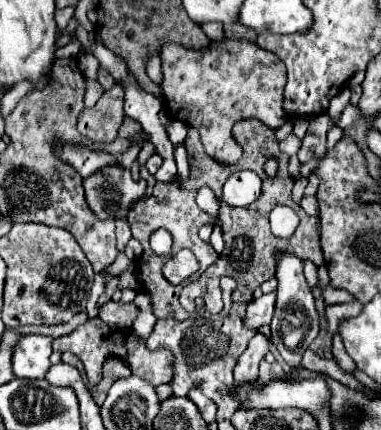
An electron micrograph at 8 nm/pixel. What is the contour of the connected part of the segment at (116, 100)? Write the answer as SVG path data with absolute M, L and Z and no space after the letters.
M123 88L107 90L93 108L79 114L77 130L89 142L113 142L123 122Z

